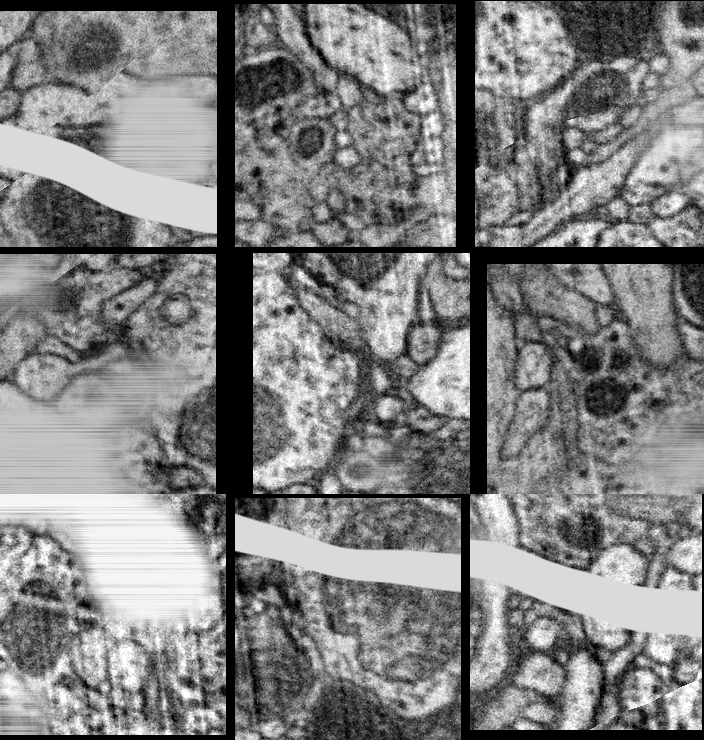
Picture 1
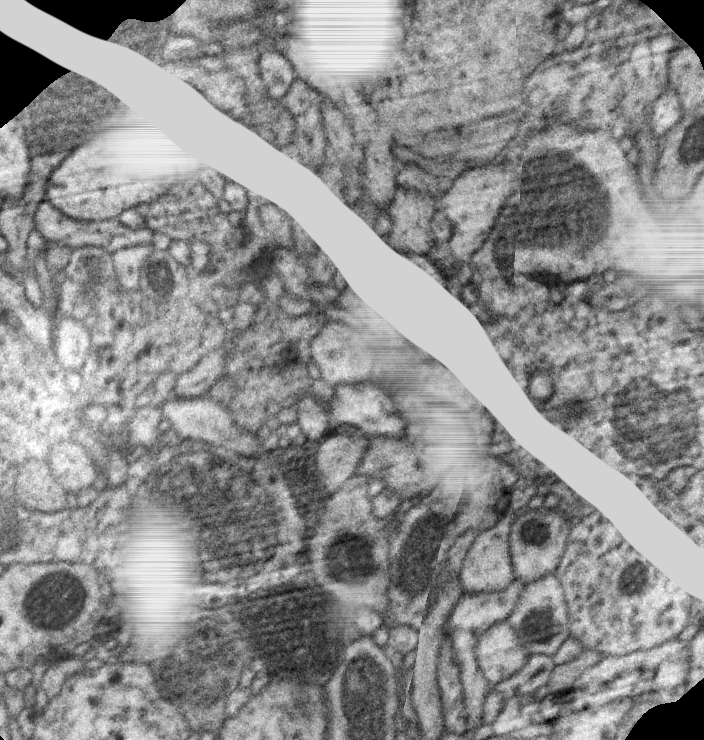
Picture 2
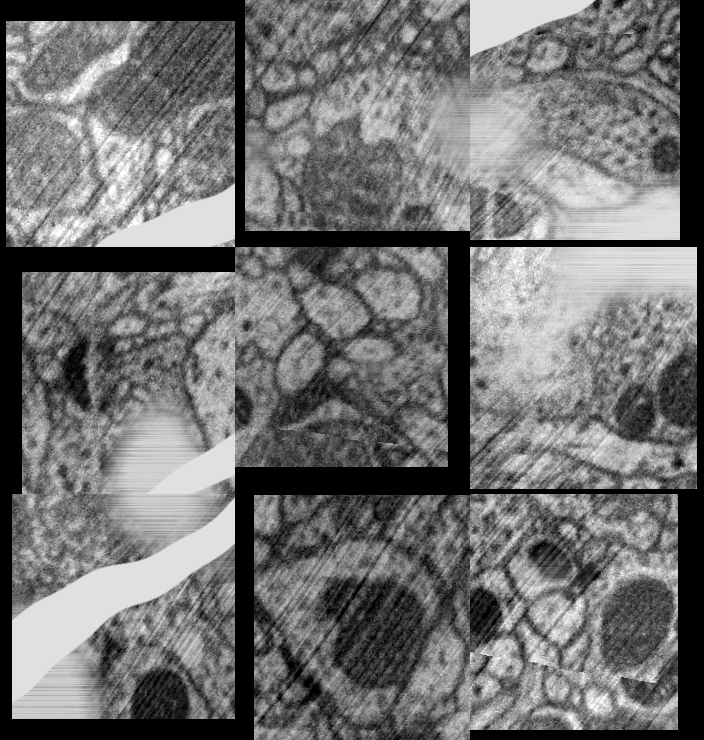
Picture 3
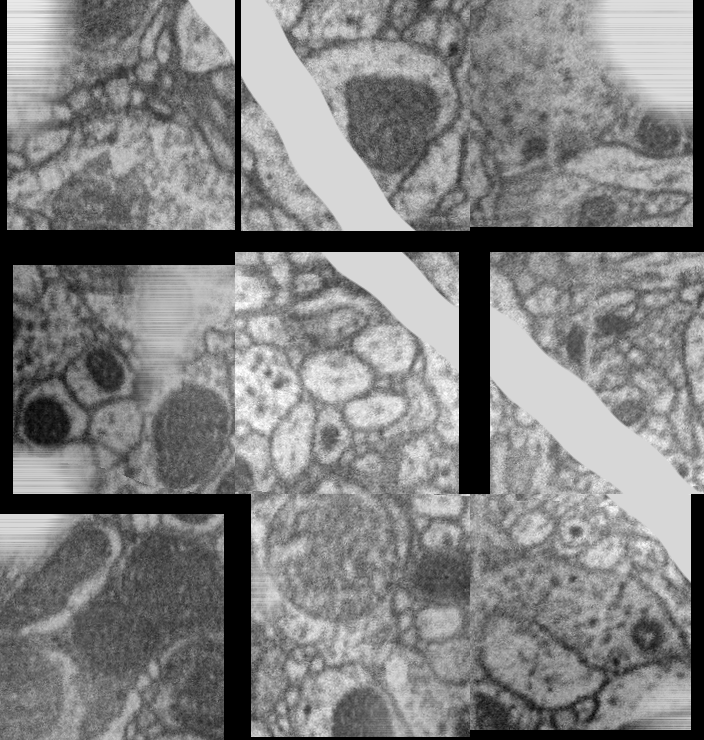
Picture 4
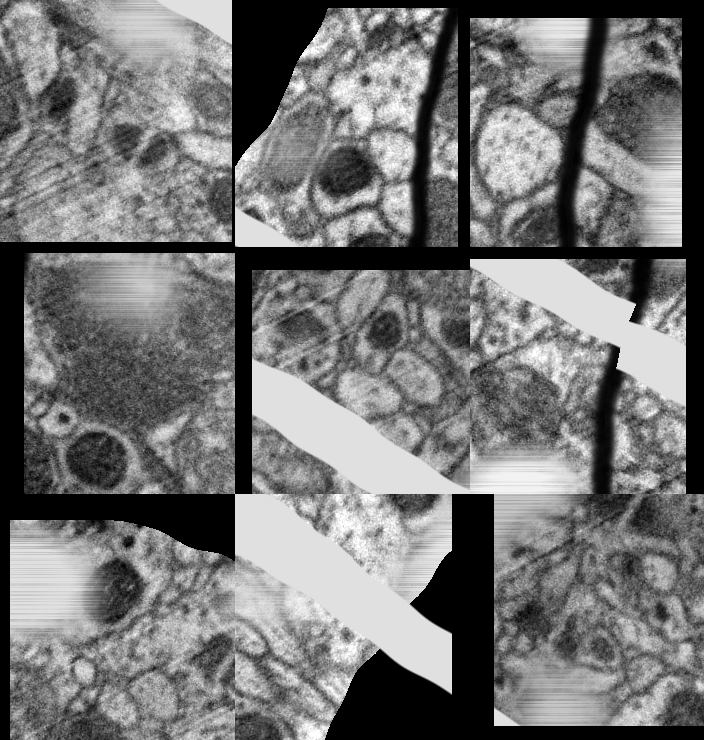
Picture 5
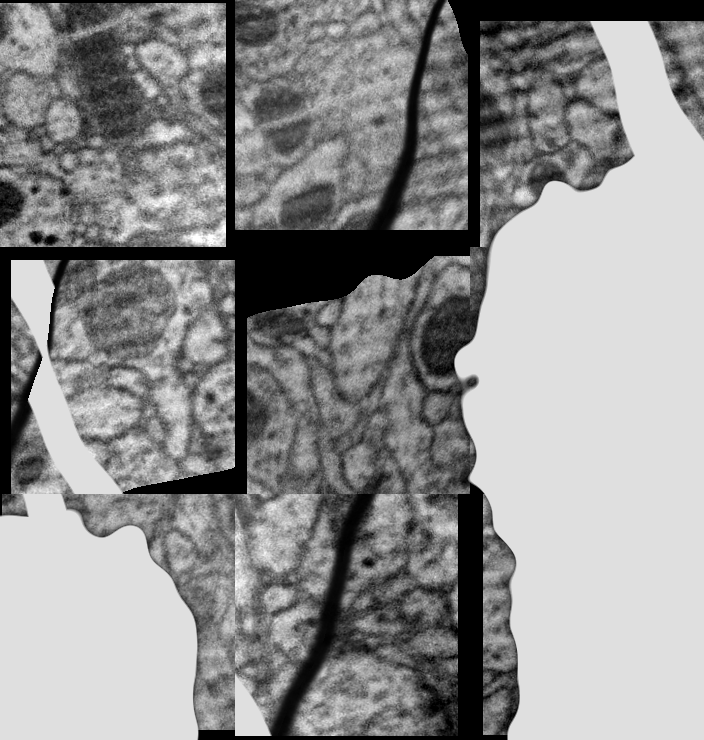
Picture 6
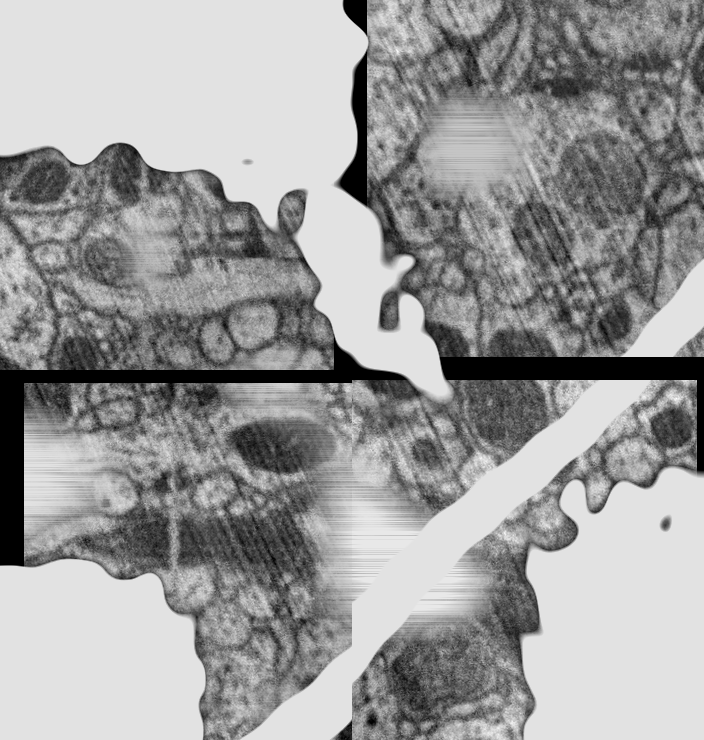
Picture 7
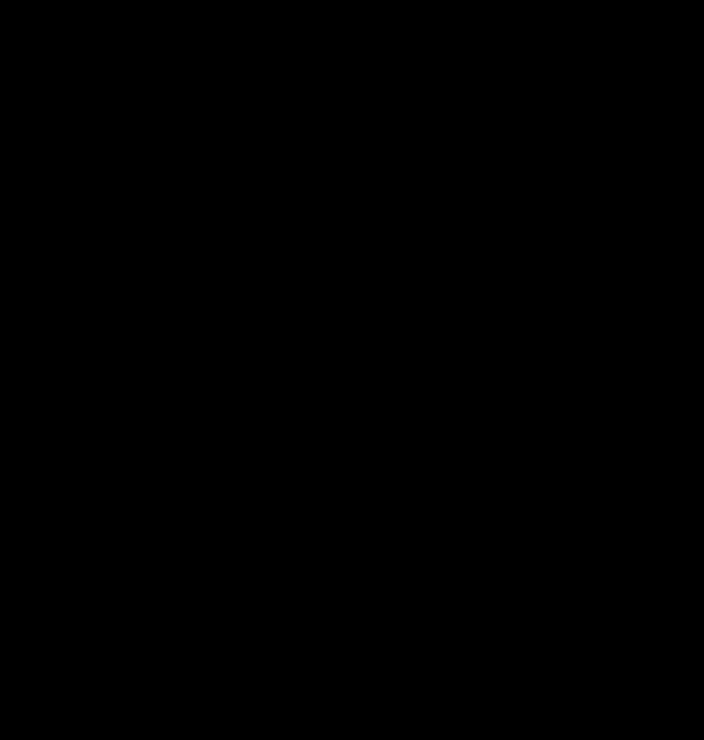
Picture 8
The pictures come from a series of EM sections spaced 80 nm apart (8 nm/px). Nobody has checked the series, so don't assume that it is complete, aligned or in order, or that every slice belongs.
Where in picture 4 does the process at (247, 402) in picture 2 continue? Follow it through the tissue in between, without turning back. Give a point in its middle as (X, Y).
(420, 411)

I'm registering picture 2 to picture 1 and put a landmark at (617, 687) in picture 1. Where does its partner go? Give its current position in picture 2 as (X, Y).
(406, 393)

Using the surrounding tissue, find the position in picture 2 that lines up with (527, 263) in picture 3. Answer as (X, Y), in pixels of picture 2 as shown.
(509, 24)

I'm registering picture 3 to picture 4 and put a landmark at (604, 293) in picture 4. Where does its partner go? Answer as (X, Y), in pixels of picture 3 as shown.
(101, 326)

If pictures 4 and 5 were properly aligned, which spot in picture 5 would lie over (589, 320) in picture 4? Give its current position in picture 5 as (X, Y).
(513, 698)

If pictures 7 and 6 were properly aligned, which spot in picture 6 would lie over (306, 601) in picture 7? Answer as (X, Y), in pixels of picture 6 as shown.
(80, 169)

